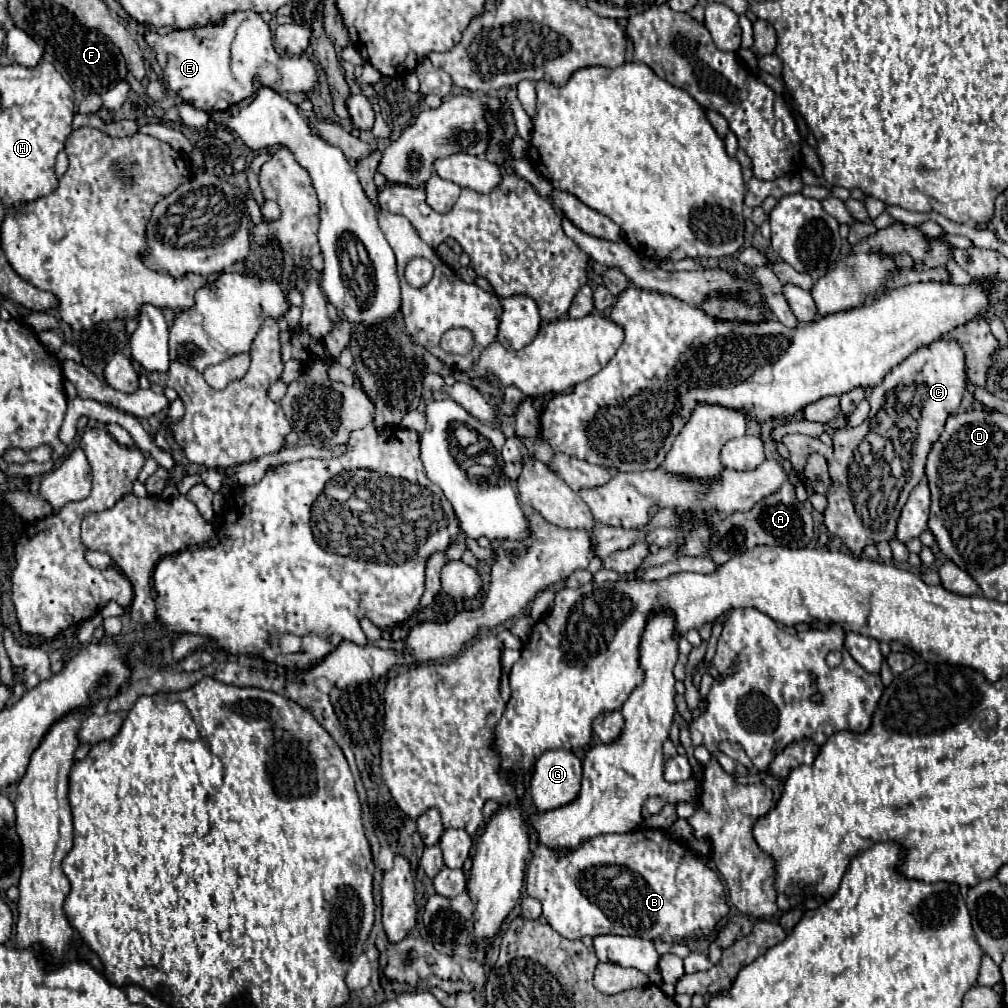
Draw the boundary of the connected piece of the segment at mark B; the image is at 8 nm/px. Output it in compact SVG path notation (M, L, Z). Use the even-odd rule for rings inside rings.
M642 828L626 834L606 834L584 840L576 848L554 850L540 844L526 870L526 892L542 904L542 916L564 938L580 940L600 934L638 936L646 940L660 938L662 942L696 940L708 934L714 924L728 912L724 902L724 886L704 860L696 858L682 842L664 830Z

